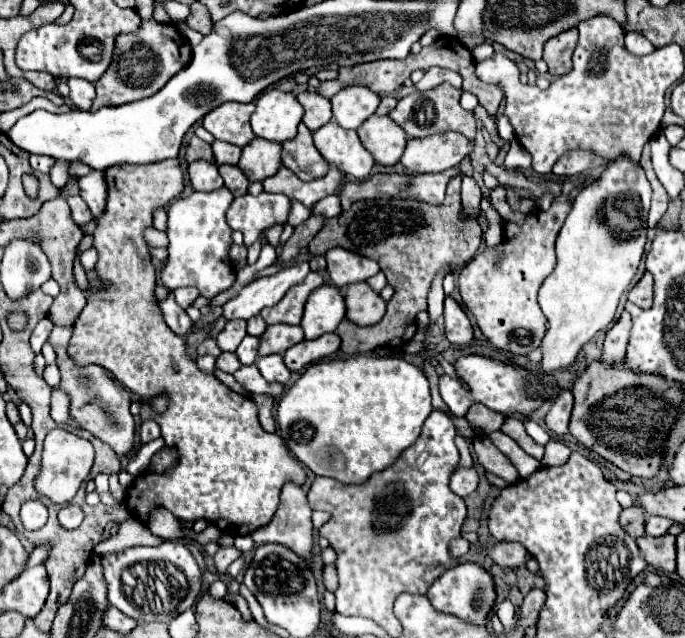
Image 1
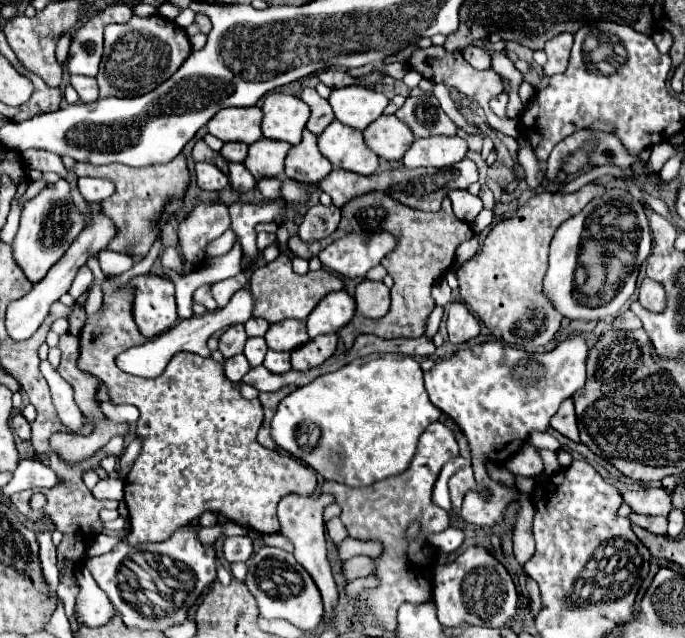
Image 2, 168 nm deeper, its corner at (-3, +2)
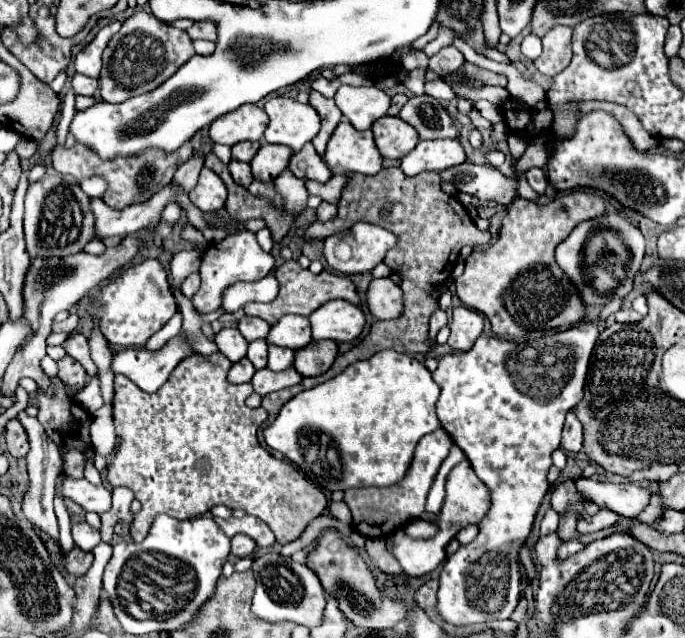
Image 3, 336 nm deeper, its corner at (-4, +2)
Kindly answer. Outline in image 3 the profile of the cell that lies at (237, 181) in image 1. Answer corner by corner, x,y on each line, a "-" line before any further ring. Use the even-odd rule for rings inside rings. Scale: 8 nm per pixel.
230,160
230,172
232,172
232,178
236,184
248,188
252,184
252,172
250,172
250,164
246,162
238,162
238,160

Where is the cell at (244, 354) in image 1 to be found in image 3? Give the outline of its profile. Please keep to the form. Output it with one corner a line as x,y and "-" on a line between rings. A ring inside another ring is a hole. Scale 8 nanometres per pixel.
256,340
256,342
250,342
246,358
254,364
254,368
256,368
256,370
266,366
266,350
268,350
268,342
266,342
266,340

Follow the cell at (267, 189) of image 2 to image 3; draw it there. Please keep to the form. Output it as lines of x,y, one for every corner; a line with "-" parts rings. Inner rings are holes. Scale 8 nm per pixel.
284,170
276,180
274,180
276,190
280,192
284,200
284,210
292,216
298,216
300,212
306,210
308,202
308,190
304,186
304,180
298,180
290,170

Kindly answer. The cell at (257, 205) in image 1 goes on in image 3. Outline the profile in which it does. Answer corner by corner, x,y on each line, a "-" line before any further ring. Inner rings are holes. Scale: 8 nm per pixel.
238,230
228,234
228,238
214,242
208,246
208,250
202,254
202,266
200,266
200,276
202,276
202,286
200,290
192,296
192,304
200,314
216,312
222,304
222,290
230,286
232,282
246,280
246,282
256,282
264,278
268,272
274,268
274,258
272,254
264,252
256,240
256,234
250,230

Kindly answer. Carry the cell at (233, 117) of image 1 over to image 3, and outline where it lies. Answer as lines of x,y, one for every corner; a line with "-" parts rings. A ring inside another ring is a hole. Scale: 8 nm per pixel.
248,104
216,118
216,122
212,122
210,126
210,138
226,146
234,146
242,140
258,142
266,126
268,126
268,114
260,106

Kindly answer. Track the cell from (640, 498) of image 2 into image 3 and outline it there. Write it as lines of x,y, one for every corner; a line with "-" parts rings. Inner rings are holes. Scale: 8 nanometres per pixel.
592,478
576,480
578,492
598,504
600,508
610,508
618,516
638,516
650,502
650,490
638,484
610,484

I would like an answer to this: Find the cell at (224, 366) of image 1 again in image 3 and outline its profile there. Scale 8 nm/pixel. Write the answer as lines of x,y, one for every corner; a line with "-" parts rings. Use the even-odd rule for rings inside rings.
242,358
240,362
232,364
230,372
228,372
228,382
232,384
244,384
244,382
250,382
252,380
252,374
254,374
254,366
248,358

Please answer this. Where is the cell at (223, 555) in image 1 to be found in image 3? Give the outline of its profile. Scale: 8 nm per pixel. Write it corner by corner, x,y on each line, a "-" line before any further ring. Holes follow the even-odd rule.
238,534
232,538
232,554
238,556
238,558
246,558
246,556
252,556
252,552
256,550
256,542
244,534

